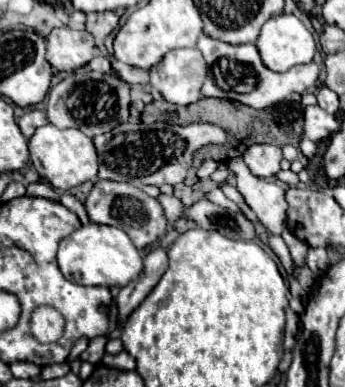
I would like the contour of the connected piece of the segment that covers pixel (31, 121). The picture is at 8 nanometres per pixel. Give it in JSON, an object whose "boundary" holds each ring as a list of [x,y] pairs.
{"boundary":[[[32,109],[32,111],[24,113],[24,115],[18,119],[18,125],[20,125],[20,129],[22,129],[24,137],[32,137],[32,135],[34,135],[34,131],[36,131],[38,127],[46,125],[46,123],[48,123],[46,113],[44,113],[44,111],[40,111],[40,109]]]}

